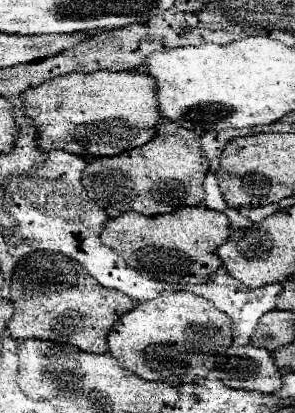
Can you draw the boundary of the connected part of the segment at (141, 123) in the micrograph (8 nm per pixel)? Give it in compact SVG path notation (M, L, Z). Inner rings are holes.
M95 71L95 73L67 73L57 79L45 81L35 89L27 89L21 93L23 97L23 113L37 127L37 143L43 151L63 149L67 153L75 153L81 157L109 157L119 155L123 151L135 149L147 143L155 135L155 125L161 115L155 103L155 81L147 79L147 75L137 71Z

